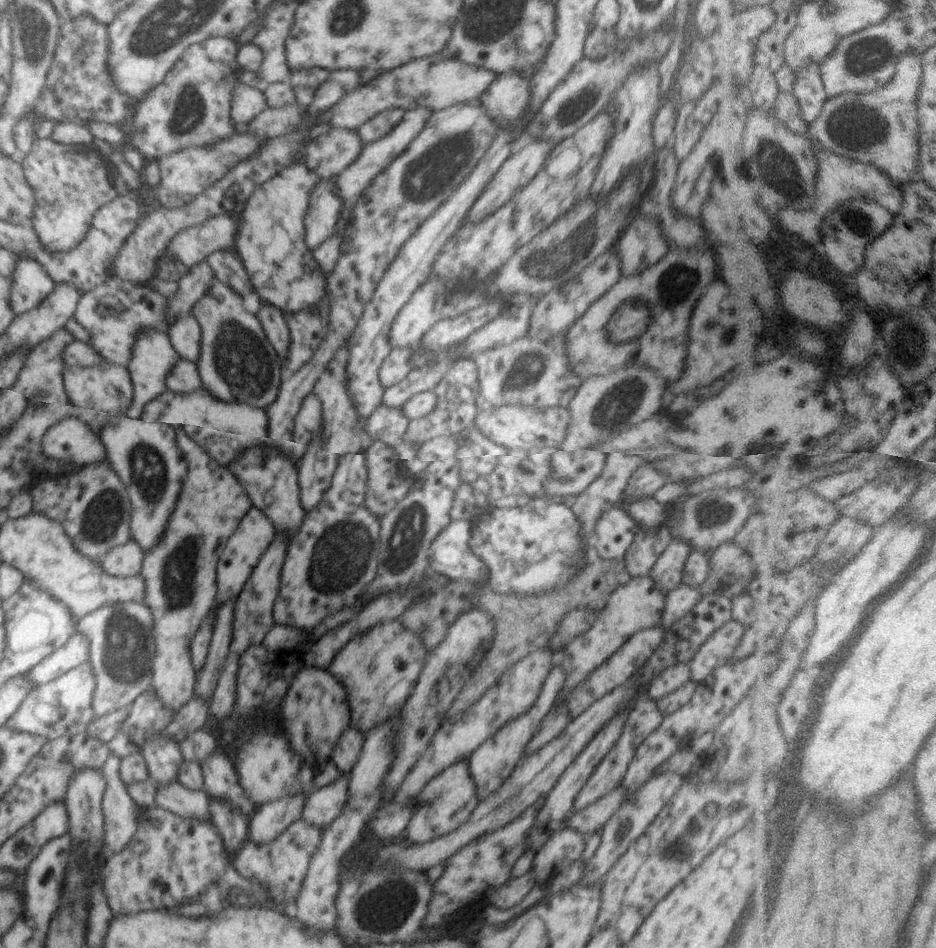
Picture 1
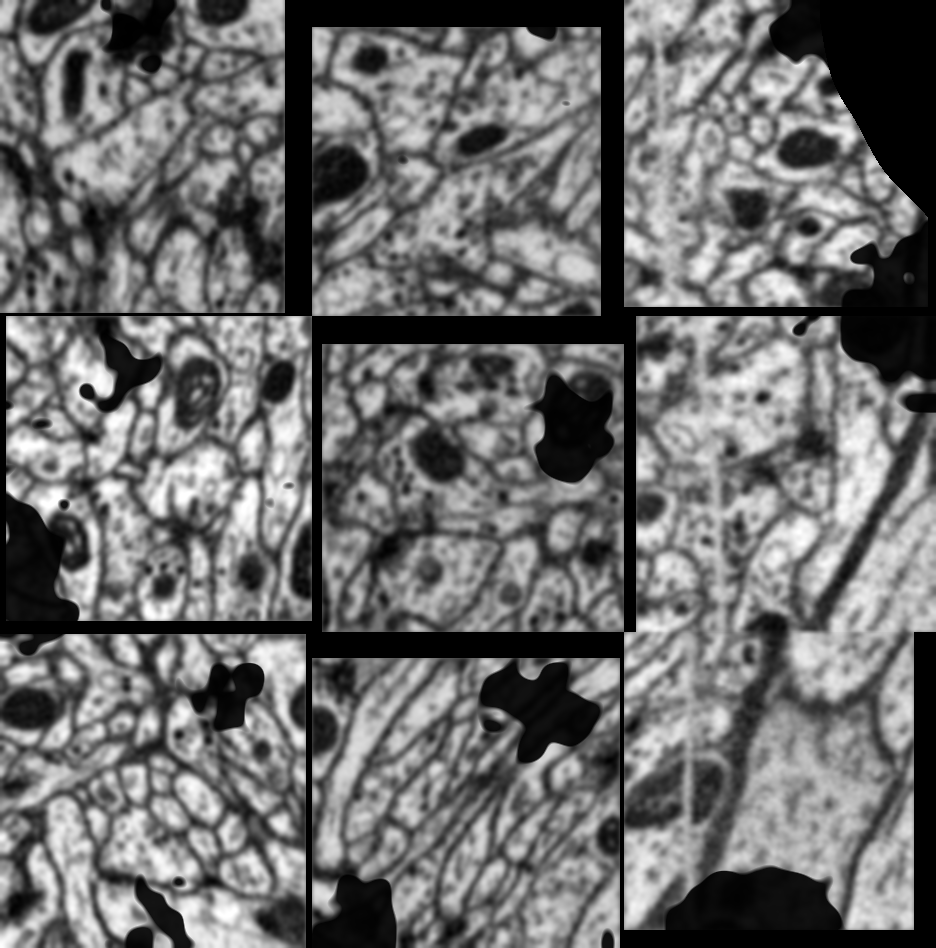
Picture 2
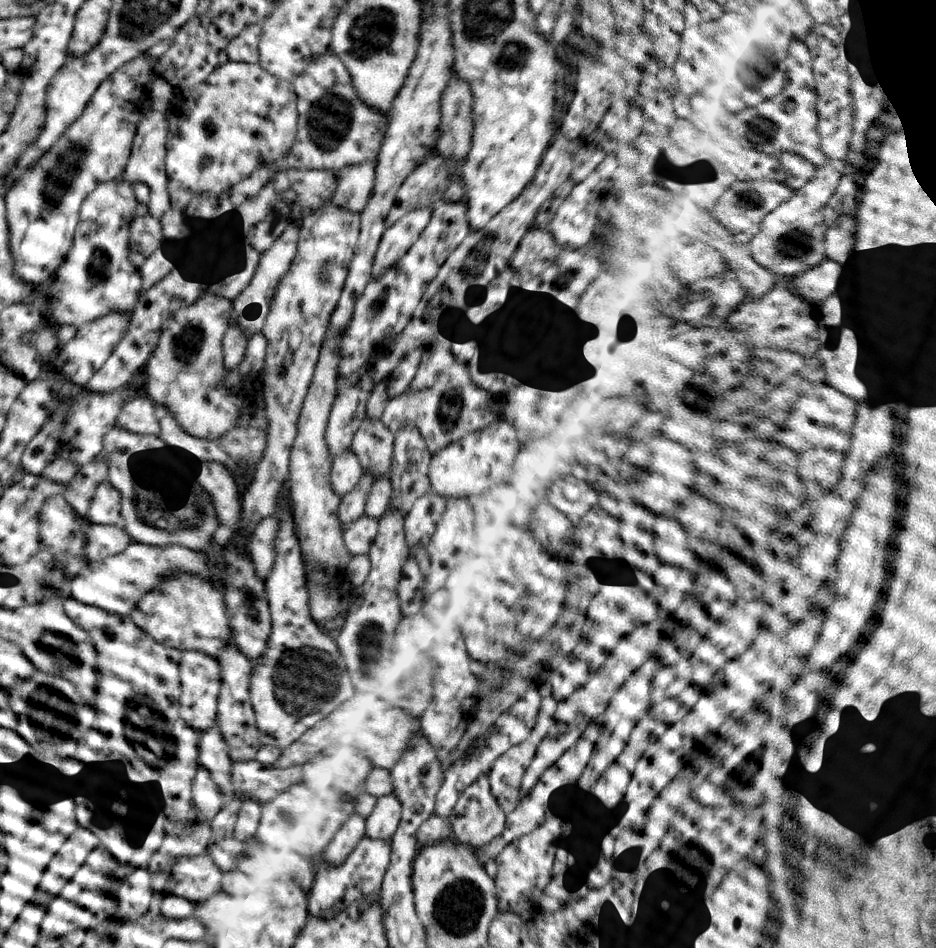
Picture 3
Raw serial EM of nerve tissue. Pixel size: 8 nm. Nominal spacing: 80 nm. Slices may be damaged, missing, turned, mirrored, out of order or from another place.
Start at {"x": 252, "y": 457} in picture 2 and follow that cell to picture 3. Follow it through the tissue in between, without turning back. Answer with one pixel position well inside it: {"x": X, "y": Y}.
{"x": 261, "y": 548}

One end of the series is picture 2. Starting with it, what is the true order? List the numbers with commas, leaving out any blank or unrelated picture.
2, 1, 3

